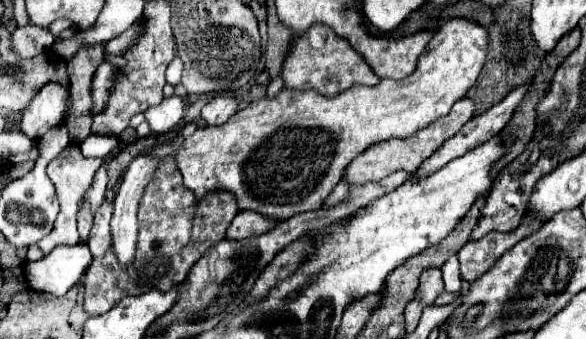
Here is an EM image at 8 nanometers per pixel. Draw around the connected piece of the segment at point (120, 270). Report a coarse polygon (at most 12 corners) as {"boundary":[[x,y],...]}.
{"boundary":[[172,158],[138,208],[134,262],[92,260],[84,312],[182,284],[224,240],[236,198],[200,202]]}

